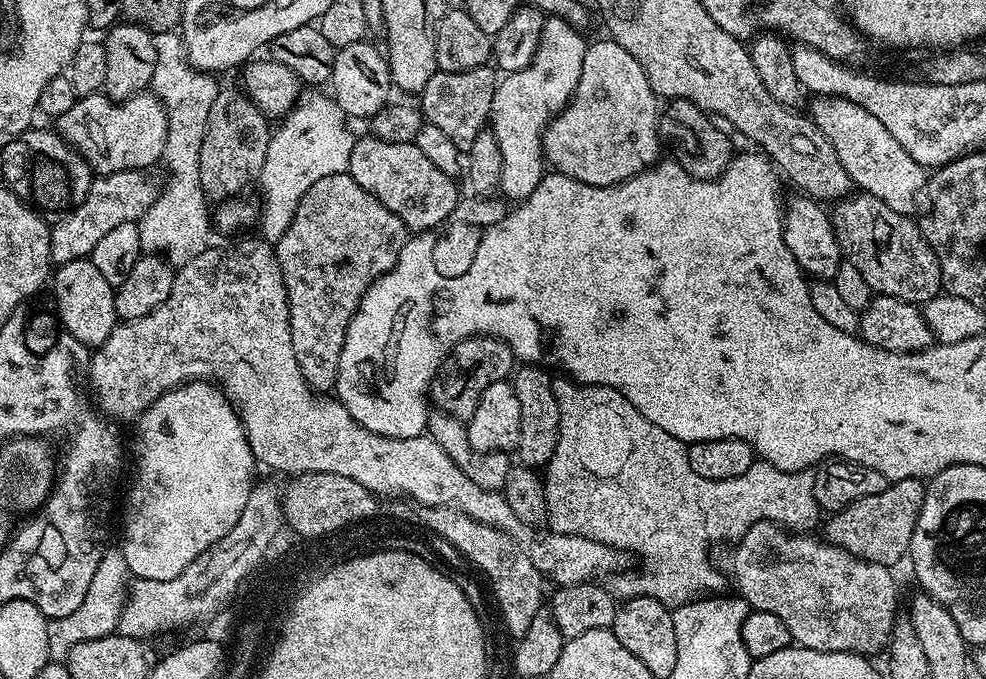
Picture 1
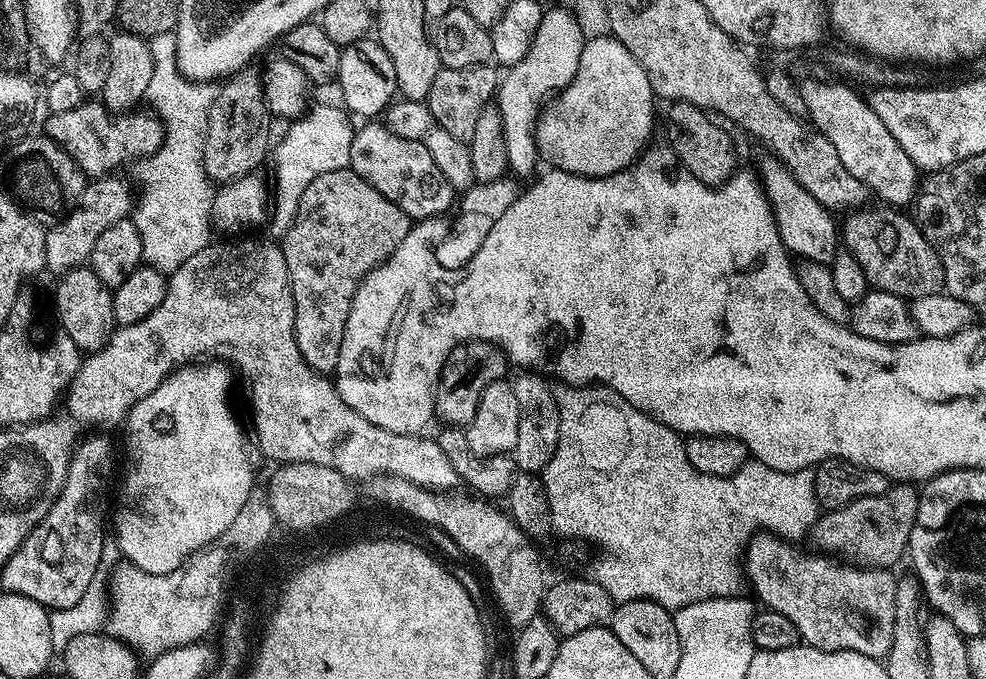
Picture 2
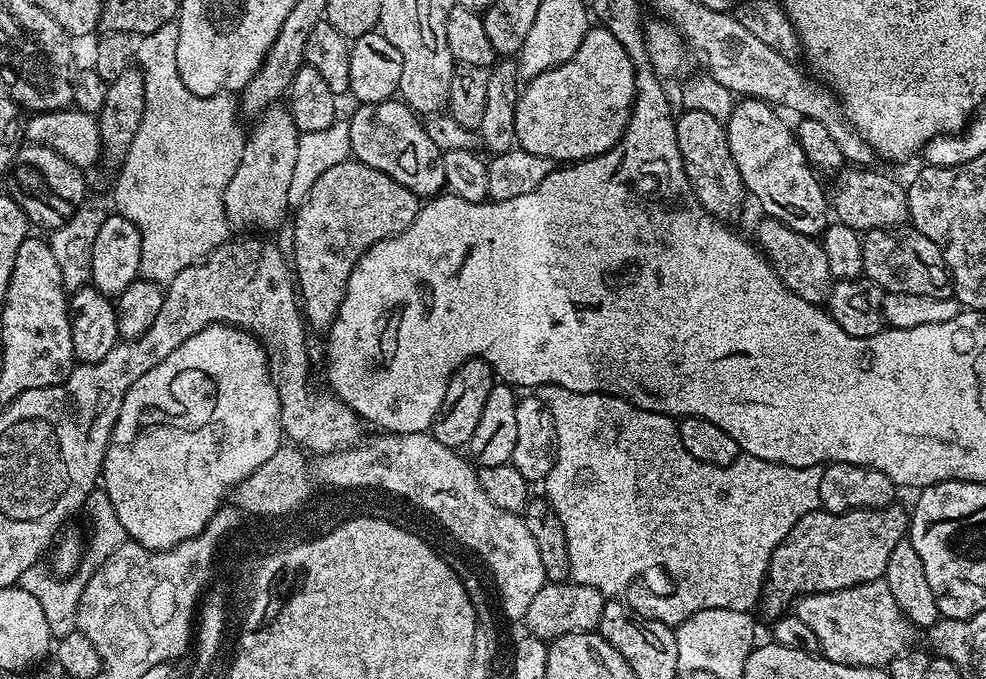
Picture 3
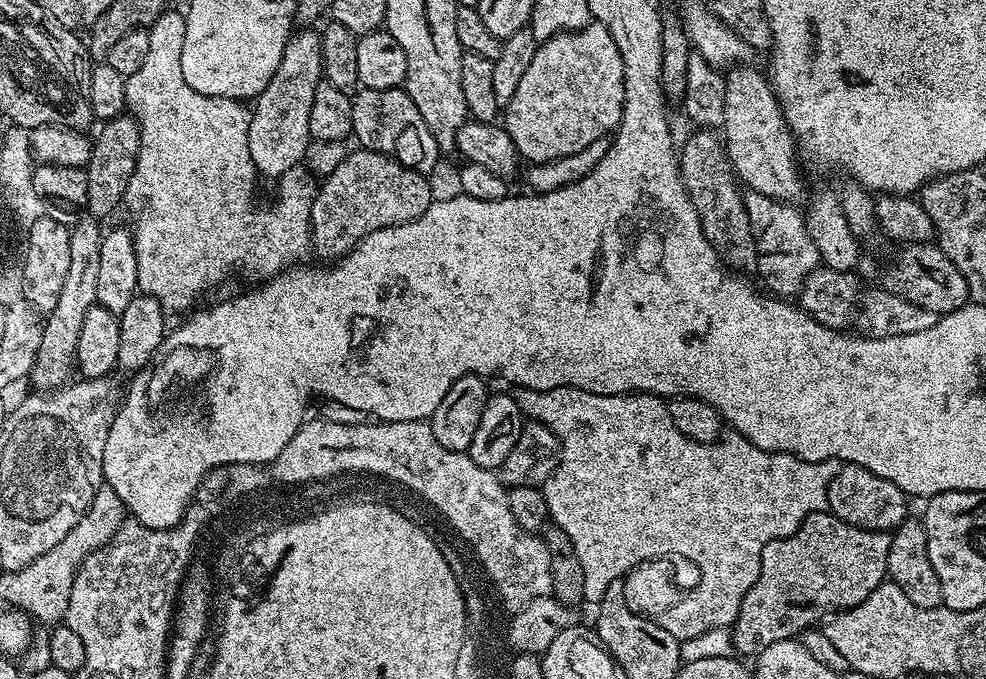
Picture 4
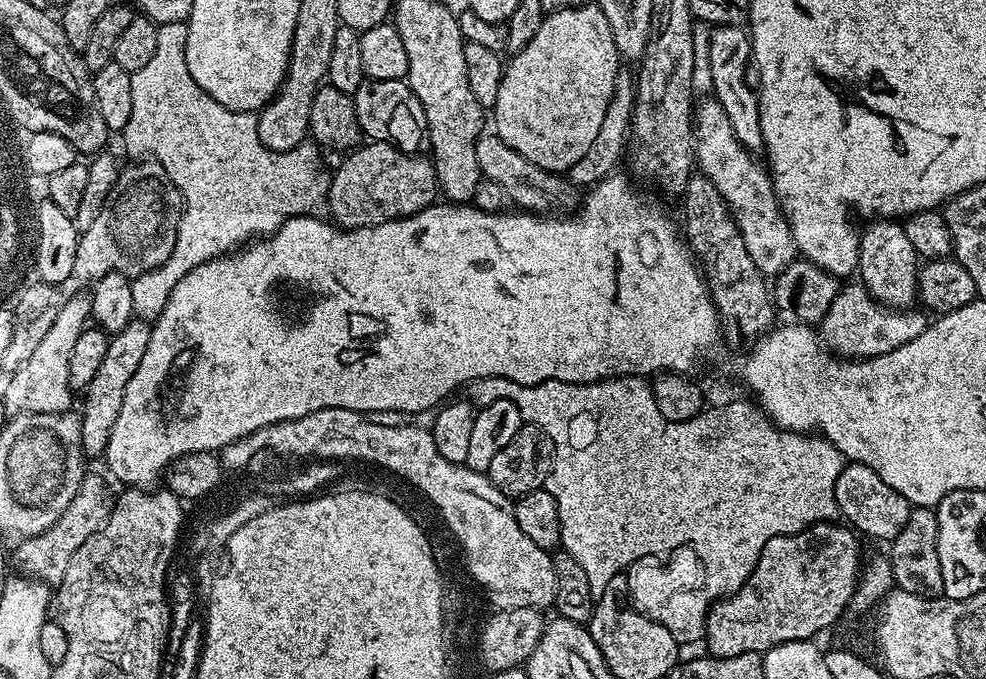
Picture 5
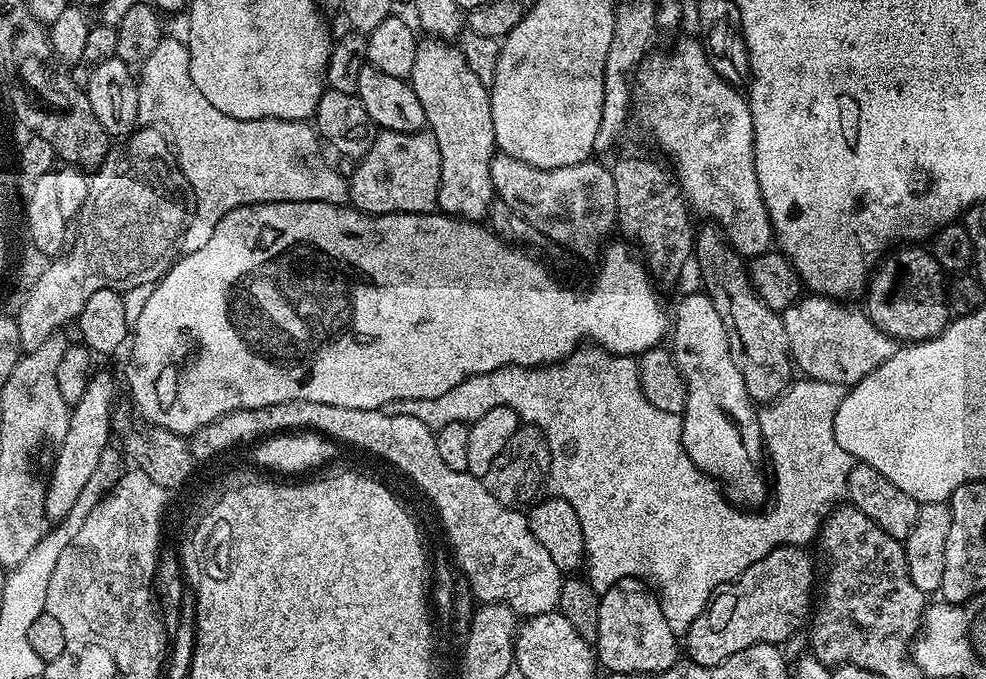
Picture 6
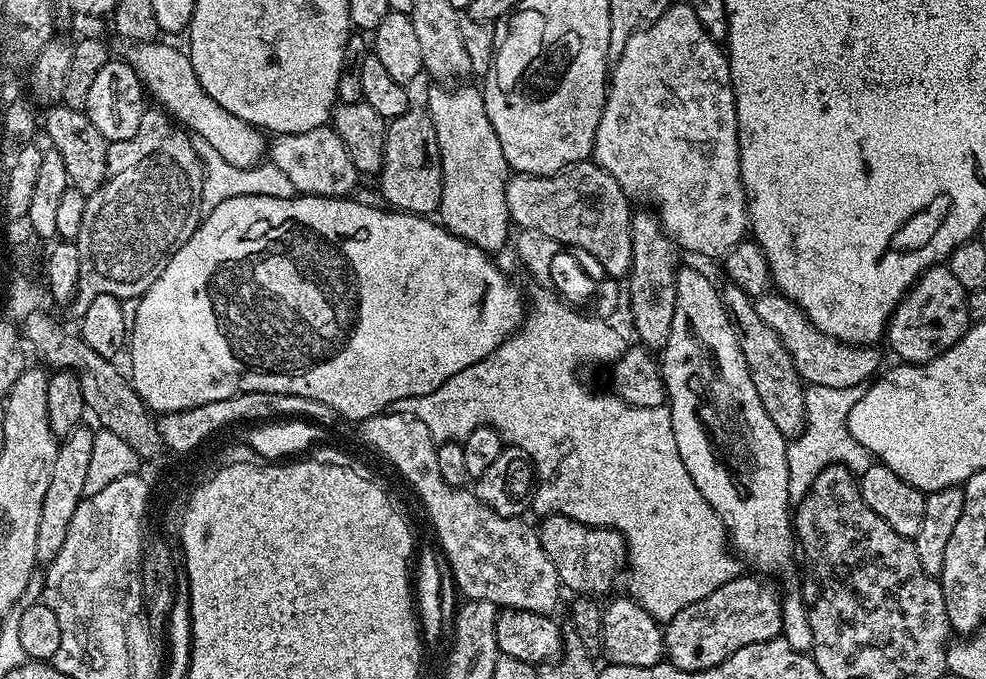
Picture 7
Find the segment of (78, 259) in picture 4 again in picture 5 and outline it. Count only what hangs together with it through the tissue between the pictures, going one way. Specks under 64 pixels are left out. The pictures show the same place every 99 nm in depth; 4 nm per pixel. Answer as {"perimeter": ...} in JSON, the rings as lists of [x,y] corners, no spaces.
{"perimeter":[[[80,290],[69,295],[65,299],[63,306],[58,310],[58,314],[50,322],[50,330],[46,330],[46,335],[42,337],[42,342],[38,342],[38,347],[22,366],[18,366],[16,372],[7,377],[8,385],[4,388],[4,408],[8,414],[19,414],[21,412],[33,412],[34,414],[58,414],[69,411],[73,407],[72,396],[74,389],[70,386],[70,350],[78,342],[78,334],[86,327],[86,321],[92,314],[92,298],[87,291]]]}

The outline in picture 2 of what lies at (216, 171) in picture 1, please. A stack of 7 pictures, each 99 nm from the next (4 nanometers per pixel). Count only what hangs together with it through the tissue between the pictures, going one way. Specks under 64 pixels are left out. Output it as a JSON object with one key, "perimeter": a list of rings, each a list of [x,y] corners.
{"perimeter":[[[252,66],[241,68],[227,77],[220,84],[214,106],[210,106],[208,133],[204,135],[204,169],[214,182],[236,180],[246,173],[253,173],[267,156],[269,159],[274,117],[268,111],[261,73],[254,69]]]}

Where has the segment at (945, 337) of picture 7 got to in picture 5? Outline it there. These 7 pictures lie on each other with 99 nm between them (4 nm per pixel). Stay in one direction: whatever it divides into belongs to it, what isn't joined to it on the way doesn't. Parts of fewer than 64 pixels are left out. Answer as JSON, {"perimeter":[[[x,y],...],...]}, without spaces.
{"perimeter":[[[876,218],[861,227],[858,280],[879,304],[911,309],[918,300],[917,273],[918,257],[914,246],[910,246],[910,238],[906,238],[903,223],[892,218]]]}

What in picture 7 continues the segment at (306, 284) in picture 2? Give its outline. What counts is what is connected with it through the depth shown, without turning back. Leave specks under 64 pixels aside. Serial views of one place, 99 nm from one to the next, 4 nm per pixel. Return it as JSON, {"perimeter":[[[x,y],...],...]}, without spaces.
{"perimeter":[[[409,110],[398,118],[387,121],[388,133],[384,143],[384,161],[378,173],[380,192],[384,195],[383,203],[393,209],[410,212],[417,216],[428,216],[435,213],[442,198],[442,158],[438,150],[438,134],[434,134],[434,122],[427,111]]]}

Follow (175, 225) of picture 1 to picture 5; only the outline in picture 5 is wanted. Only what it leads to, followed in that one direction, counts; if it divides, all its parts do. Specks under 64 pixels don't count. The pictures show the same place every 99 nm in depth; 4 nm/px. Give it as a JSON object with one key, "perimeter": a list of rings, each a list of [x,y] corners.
{"perimeter":[[[185,22],[159,25],[158,42],[150,62],[146,62],[142,70],[132,73],[130,122],[126,122],[122,129],[125,150],[132,158],[151,158],[160,164],[184,200],[172,253],[154,270],[135,277],[130,286],[130,295],[134,298],[133,317],[149,322],[159,316],[174,286],[178,286],[190,270],[216,256],[225,255],[233,246],[249,238],[272,235],[291,216],[317,215],[327,205],[332,181],[329,169],[324,169],[321,149],[315,143],[303,142],[285,152],[274,152],[259,140],[257,113],[235,112],[222,106],[222,102],[214,102],[214,98],[190,78],[186,66],[187,37],[188,25]]]}

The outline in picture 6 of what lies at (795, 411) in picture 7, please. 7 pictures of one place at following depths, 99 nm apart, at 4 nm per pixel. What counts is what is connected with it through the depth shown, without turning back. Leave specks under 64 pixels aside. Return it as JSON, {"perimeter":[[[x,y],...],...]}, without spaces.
{"perimeter":[[[704,226],[694,236],[694,264],[700,267],[700,280],[703,291],[714,302],[714,310],[718,310],[718,318],[726,326],[726,338],[730,342],[730,354],[742,374],[742,382],[746,382],[748,397],[757,405],[767,406],[773,400],[777,400],[782,393],[788,391],[789,384],[793,383],[794,365],[792,353],[788,351],[788,339],[786,338],[786,326],[781,313],[770,310],[766,302],[752,289],[752,279],[748,277],[745,257],[734,251],[731,244],[724,238],[723,232],[715,226]]]}

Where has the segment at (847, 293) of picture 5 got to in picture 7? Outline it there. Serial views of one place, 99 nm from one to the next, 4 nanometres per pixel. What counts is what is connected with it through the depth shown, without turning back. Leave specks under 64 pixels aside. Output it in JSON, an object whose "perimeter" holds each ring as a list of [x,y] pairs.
{"perimeter":[[[770,290],[765,296],[757,296],[754,303],[758,318],[762,318],[762,322],[766,322],[770,330],[774,330],[774,334],[778,334],[805,385],[859,388],[881,371],[879,347],[843,344],[840,340],[830,338],[830,334],[822,334],[822,330],[818,330],[818,326],[814,326],[810,318],[806,318],[806,314],[796,303],[787,300],[779,291]]]}

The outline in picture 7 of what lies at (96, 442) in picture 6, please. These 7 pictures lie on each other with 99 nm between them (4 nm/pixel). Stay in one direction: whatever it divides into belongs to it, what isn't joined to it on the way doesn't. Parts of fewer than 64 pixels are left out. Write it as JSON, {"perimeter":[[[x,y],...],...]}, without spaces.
{"perimeter":[[[77,426],[73,428],[67,436],[63,437],[63,439],[59,441],[60,449],[54,458],[54,474],[50,474],[50,486],[48,489],[46,489],[46,498],[42,498],[42,518],[38,518],[38,534],[36,535],[34,554],[36,555],[36,563],[40,566],[47,566],[51,564],[54,558],[58,558],[58,550],[62,550],[62,542],[66,542],[66,530],[70,530],[70,518],[74,518],[74,510],[78,506],[78,502],[85,497],[83,494],[82,486],[85,485],[86,470],[89,469],[90,454],[93,453],[94,432],[92,428],[88,429],[84,427],[85,426]]]}

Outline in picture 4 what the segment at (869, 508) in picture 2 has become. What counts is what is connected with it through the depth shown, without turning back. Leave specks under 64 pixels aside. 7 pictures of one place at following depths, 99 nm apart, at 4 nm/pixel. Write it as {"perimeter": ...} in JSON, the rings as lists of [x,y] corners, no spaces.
{"perimeter":[[[825,510],[807,516],[794,534],[766,542],[760,559],[758,582],[746,590],[736,623],[730,628],[733,649],[741,657],[755,657],[766,650],[766,646],[799,637],[801,632],[823,621],[829,614],[841,608],[853,608],[870,598],[878,585],[885,583],[891,541],[889,533],[850,526]]]}

